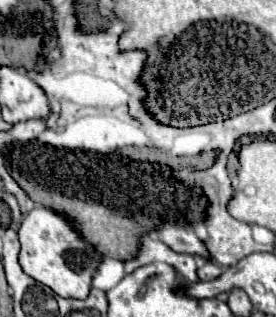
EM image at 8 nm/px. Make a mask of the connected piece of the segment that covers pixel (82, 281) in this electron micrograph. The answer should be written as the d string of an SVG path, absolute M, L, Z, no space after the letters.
M36 205L24 219L18 229L20 255L18 263L26 275L34 281L50 287L56 295L66 299L86 299L90 293L92 273L100 263L100 255L88 245L72 227L68 219L54 213L48 207Z

